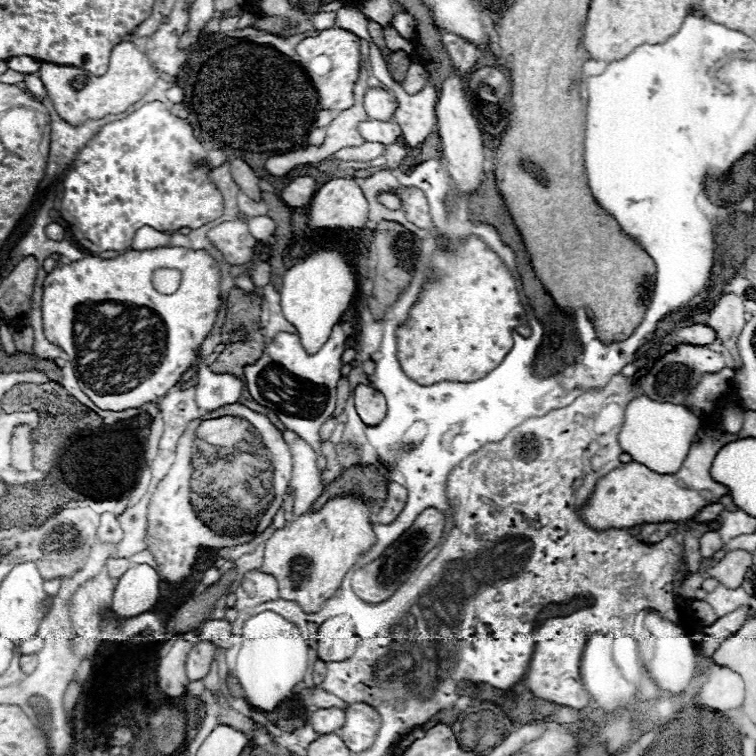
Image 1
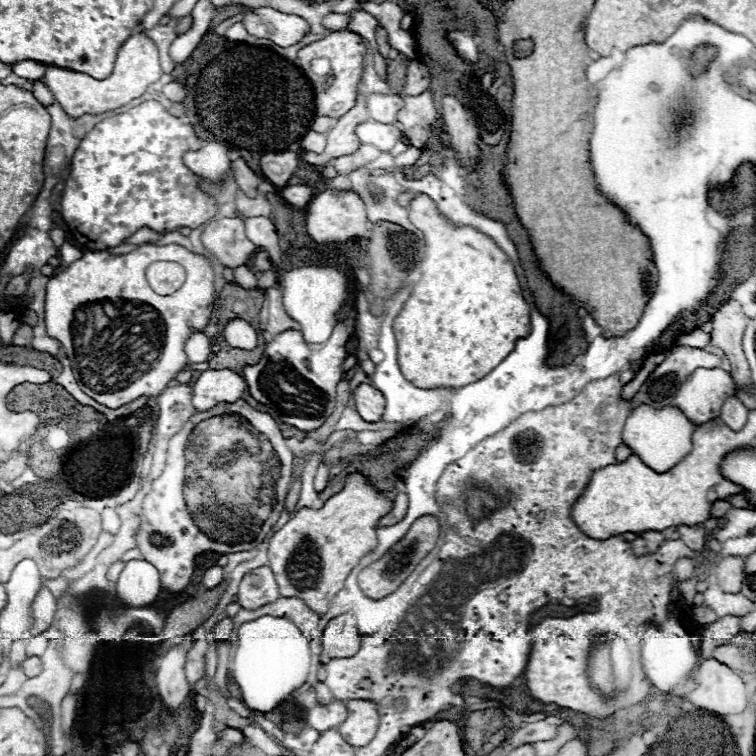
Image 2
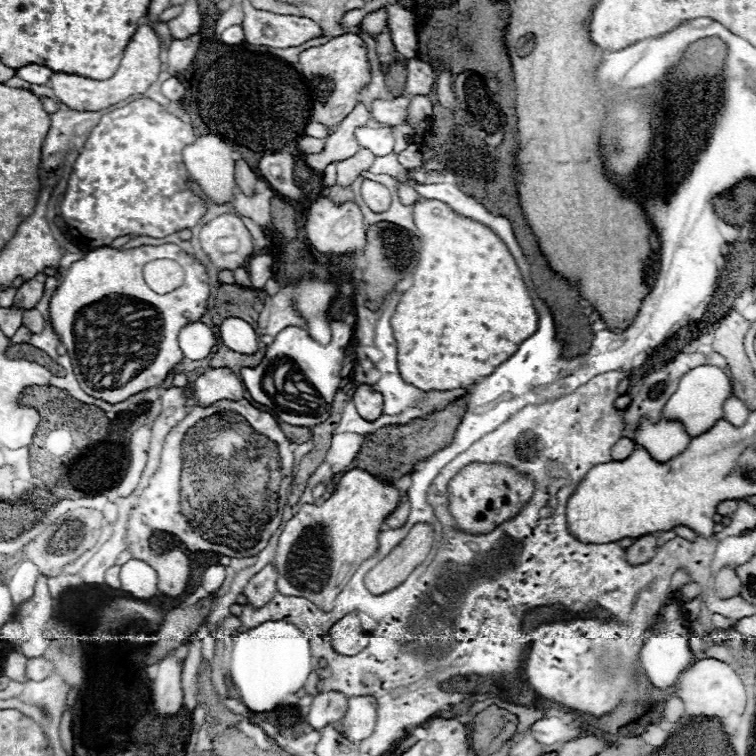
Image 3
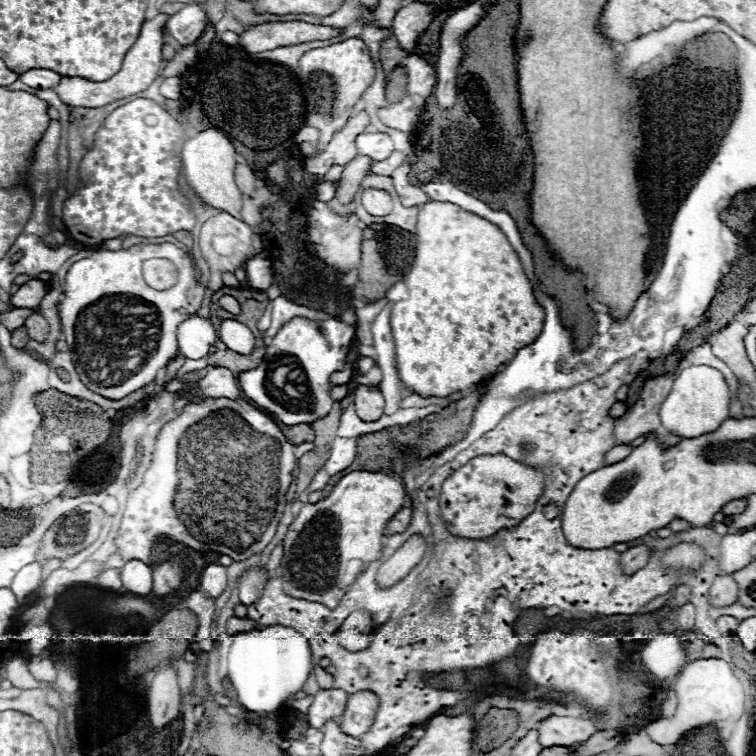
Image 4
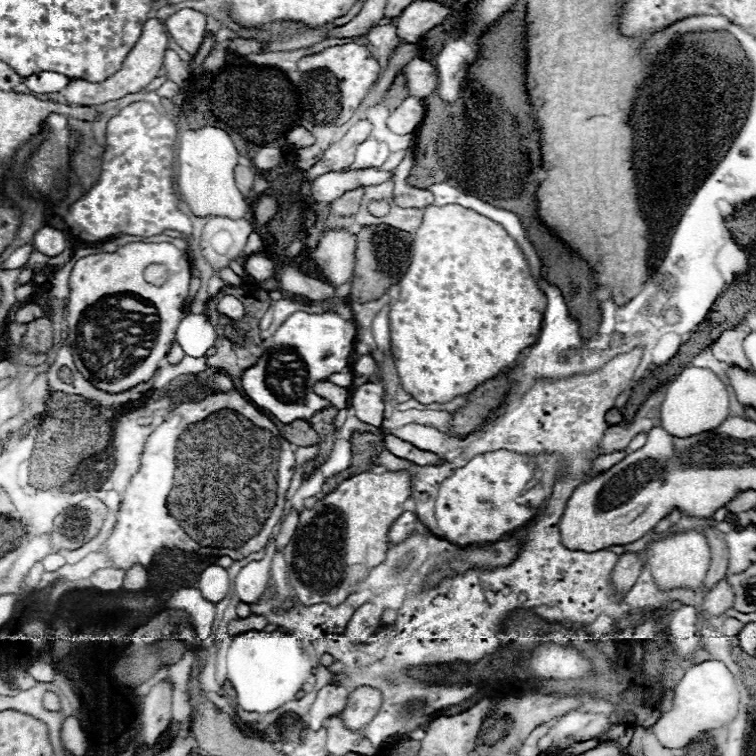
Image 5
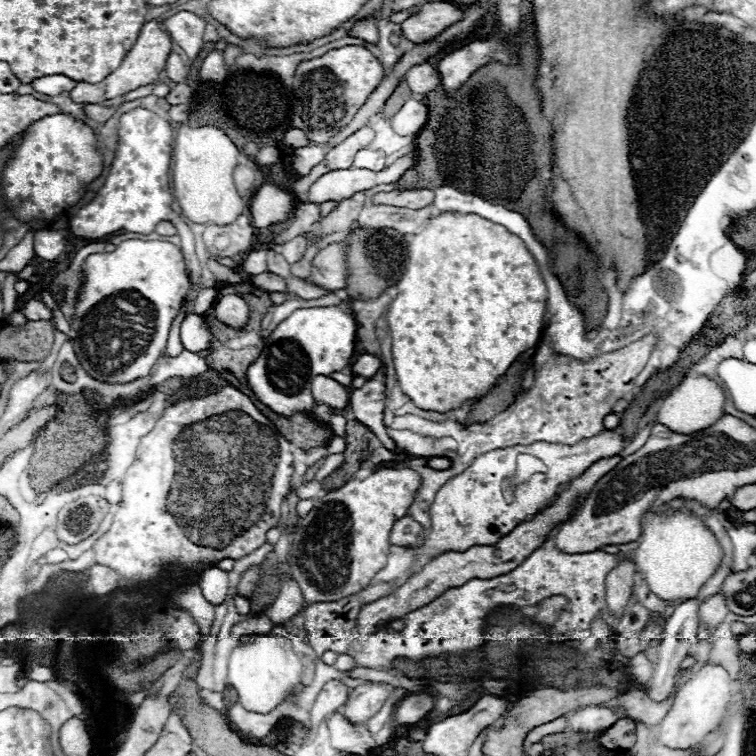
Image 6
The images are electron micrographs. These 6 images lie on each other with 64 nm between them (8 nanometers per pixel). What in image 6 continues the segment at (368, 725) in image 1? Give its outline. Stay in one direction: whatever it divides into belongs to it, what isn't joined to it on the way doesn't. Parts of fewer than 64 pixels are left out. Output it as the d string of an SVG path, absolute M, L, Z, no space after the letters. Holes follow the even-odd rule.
M364 682L350 692L346 704L338 708L338 712L342 712L342 716L346 716L350 724L364 724L382 708L384 702L386 702L386 686Z

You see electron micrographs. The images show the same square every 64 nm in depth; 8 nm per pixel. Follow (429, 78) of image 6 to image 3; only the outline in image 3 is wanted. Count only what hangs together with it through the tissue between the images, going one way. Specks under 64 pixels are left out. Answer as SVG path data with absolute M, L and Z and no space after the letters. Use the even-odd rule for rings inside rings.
M410 58L406 62L406 70L408 70L408 78L406 78L404 94L416 96L416 94L428 94L432 90L434 82L436 82L436 74L430 64L426 64L418 58Z

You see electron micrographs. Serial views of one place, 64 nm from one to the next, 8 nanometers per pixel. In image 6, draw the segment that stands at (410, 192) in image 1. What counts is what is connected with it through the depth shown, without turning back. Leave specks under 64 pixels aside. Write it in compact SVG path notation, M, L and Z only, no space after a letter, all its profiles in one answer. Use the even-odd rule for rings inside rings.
M442 212L432 216L422 232L412 238L408 252L406 272L396 284L398 296L394 298L394 287L383 293L392 298L386 320L398 386L416 406L446 412L460 406L464 400L484 396L494 386L496 378L502 376L526 348L536 344L542 330L548 290L522 240L506 232L500 224L474 214Z

